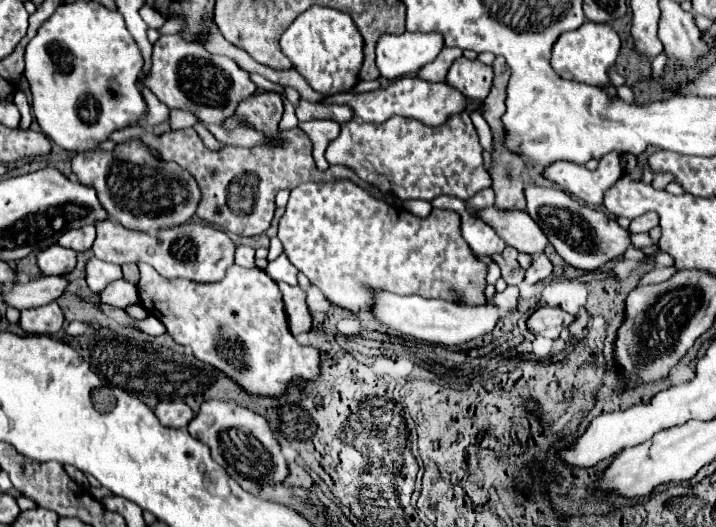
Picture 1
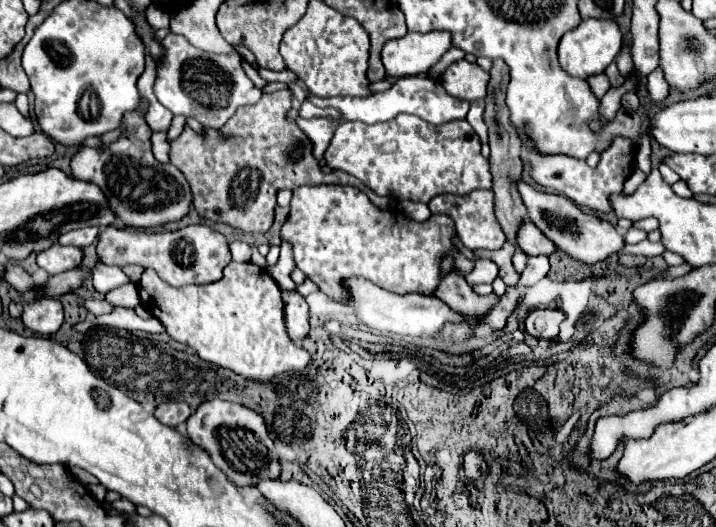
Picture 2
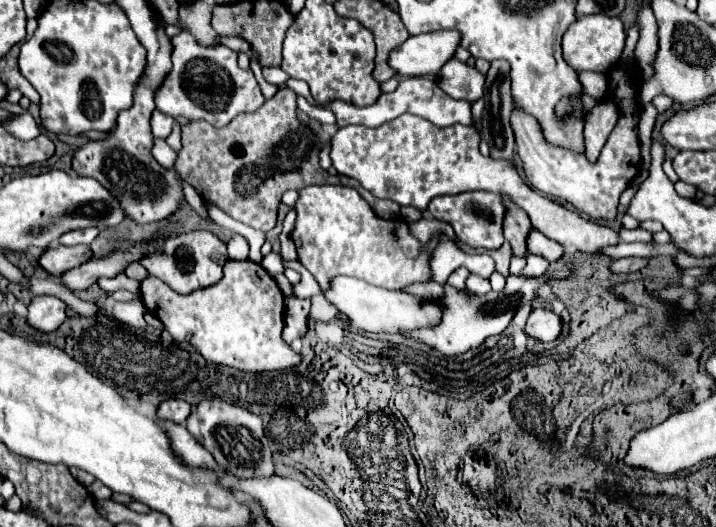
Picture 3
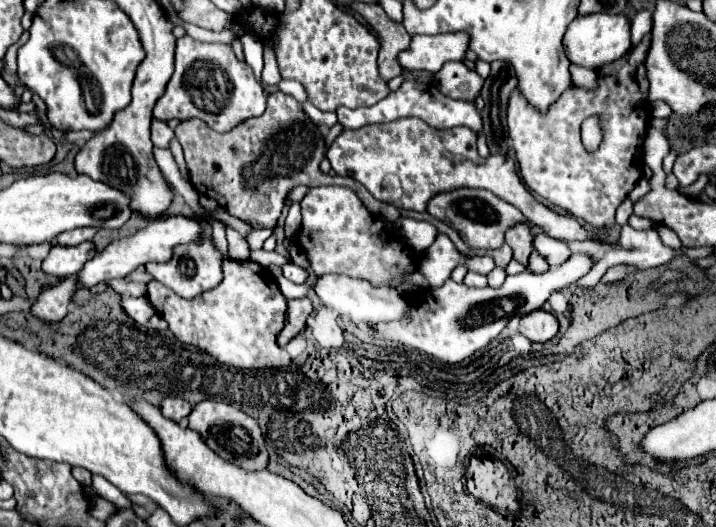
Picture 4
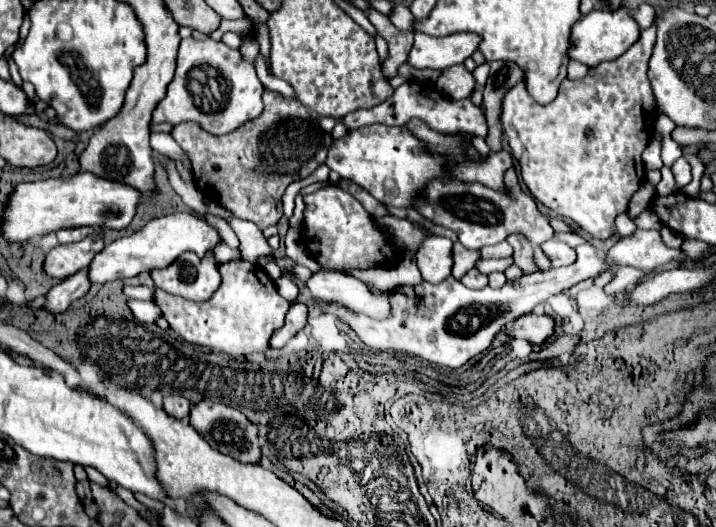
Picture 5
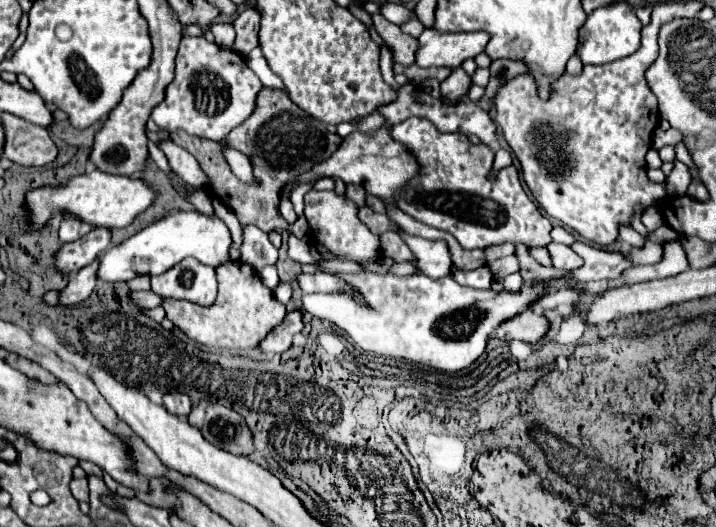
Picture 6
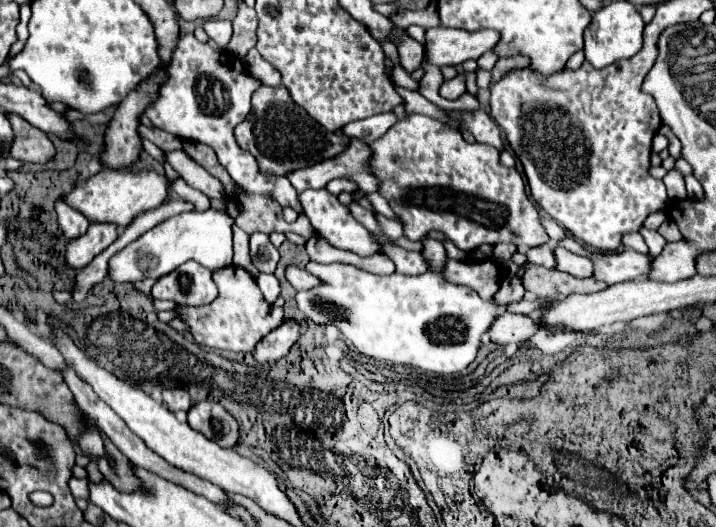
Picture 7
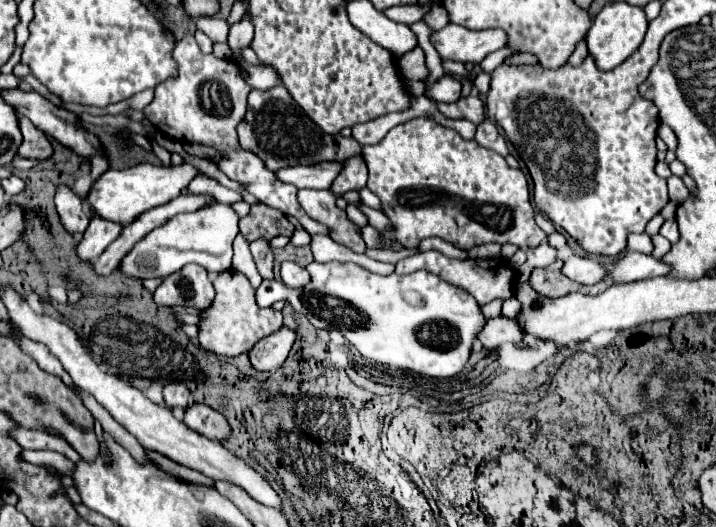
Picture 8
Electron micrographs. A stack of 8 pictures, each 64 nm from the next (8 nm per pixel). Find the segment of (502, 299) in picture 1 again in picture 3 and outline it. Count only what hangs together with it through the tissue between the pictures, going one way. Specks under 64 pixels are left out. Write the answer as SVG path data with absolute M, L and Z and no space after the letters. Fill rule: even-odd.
M458 268L458 270L454 270L454 272L450 274L450 278L448 278L448 282L446 282L446 284L450 284L450 286L456 286L456 288L462 288L462 290L464 290L466 288L465 281L469 275L470 272L468 272L466 268ZM420 282L420 284L410 284L406 288L402 288L408 294L420 296L420 298L430 298L430 300L440 300L444 296L444 286L436 284L436 282Z

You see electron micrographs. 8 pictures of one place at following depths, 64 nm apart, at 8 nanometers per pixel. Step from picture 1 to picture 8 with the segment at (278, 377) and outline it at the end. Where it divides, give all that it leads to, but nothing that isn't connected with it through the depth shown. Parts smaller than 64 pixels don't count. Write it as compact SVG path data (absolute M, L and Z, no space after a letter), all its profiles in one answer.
M230 268L228 272L220 272L214 278L214 284L216 300L208 310L204 310L198 336L204 350L210 350L218 356L238 356L242 352L248 352L260 338L282 328L282 312L276 312L272 308L258 308L256 292L242 272L234 268Z

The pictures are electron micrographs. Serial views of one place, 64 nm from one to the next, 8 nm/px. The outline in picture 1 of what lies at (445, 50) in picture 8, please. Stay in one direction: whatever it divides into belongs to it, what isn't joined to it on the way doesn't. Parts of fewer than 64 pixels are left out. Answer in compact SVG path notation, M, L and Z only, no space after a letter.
M404 32L400 36L384 34L376 46L376 66L388 80L414 76L422 66L430 64L444 48L444 38L438 32Z

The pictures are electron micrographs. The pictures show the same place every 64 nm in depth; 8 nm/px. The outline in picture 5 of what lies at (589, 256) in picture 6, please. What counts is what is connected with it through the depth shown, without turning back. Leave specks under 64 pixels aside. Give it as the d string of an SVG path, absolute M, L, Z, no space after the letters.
M582 244L575 250L577 259L572 266L534 272L532 276L522 276L514 282L506 282L500 290L494 290L490 286L482 290L470 290L452 276L448 276L440 284L430 284L424 280L416 286L396 286L392 290L378 290L372 284L366 284L372 294L388 294L390 316L386 320L374 320L366 314L352 312L346 306L322 300L316 300L314 306L320 312L334 314L340 322L350 326L370 352L404 352L410 356L420 356L426 362L456 370L484 352L490 346L492 338L508 322L532 312L534 306L544 304L550 296L560 294L586 278L598 278L602 272L613 271L613 267L606 264L606 256L602 256L594 246Z

